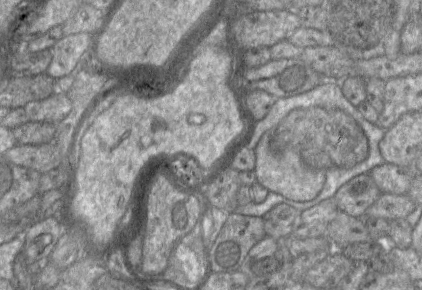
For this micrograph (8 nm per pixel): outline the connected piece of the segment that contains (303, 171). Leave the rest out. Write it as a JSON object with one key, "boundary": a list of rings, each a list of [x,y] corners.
{"boundary":[[[275,128],[267,130],[255,147],[256,181],[269,192],[280,194],[286,199],[296,202],[313,200],[323,188],[326,179],[325,170],[308,167],[295,149],[274,149],[272,147],[274,133]]]}

